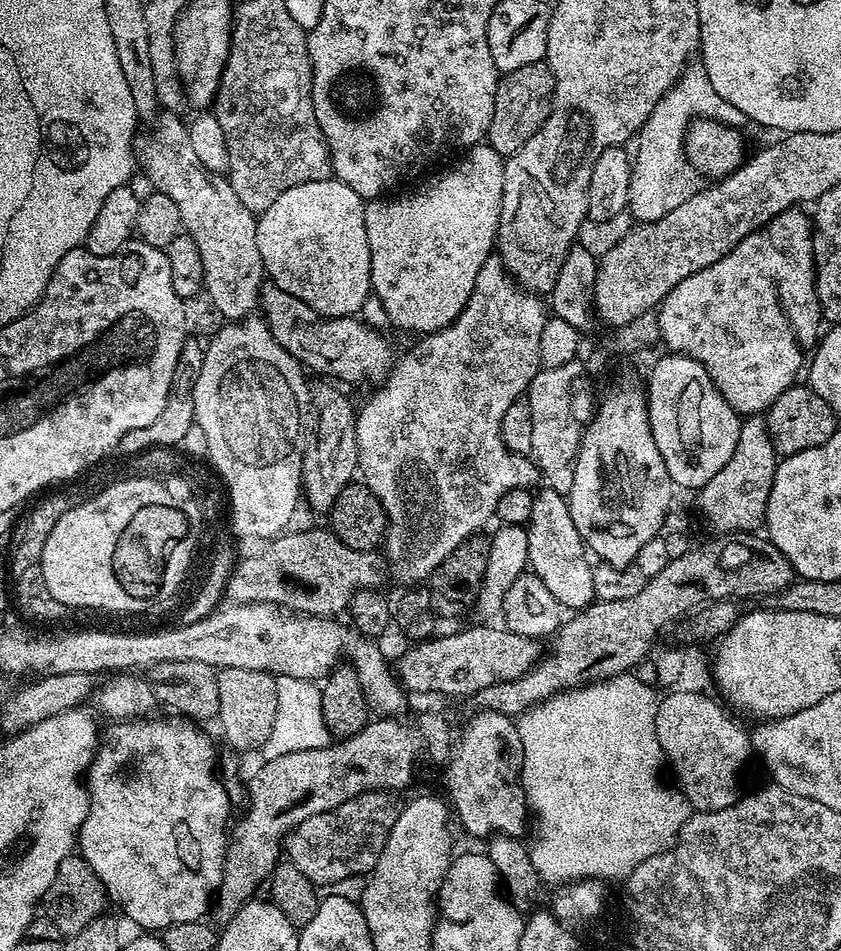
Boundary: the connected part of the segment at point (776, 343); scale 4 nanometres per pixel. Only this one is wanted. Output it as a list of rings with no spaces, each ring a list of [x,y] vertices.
[[[799,207],[788,208],[775,216],[765,228],[742,238],[742,242],[738,242],[726,258],[678,282],[678,286],[674,286],[674,290],[670,290],[658,306],[655,318],[660,340],[668,347],[665,349],[701,364],[722,398],[726,398],[740,417],[767,413],[778,394],[797,383],[796,375],[799,372],[801,375],[805,367],[806,353],[815,349],[822,332],[809,213]]]

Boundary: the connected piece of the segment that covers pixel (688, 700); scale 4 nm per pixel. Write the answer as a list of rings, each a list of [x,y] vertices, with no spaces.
[[[672,690],[668,696],[656,705],[656,737],[660,747],[660,755],[672,767],[676,775],[675,783],[678,785],[685,798],[688,800],[689,809],[698,812],[713,812],[726,810],[726,806],[734,806],[734,802],[742,795],[740,789],[740,775],[748,764],[748,759],[753,759],[754,749],[751,735],[743,732],[730,717],[724,713],[725,705],[711,700],[704,692],[684,692],[685,690]]]

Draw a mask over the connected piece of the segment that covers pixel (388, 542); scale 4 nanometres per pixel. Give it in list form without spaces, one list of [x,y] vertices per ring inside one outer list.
[[[499,255],[488,256],[486,262],[482,262],[482,270],[478,270],[478,282],[474,282],[474,294],[470,294],[470,302],[466,302],[462,314],[458,314],[458,318],[454,318],[454,322],[450,322],[450,326],[437,332],[421,335],[417,339],[420,341],[401,360],[399,357],[393,363],[391,372],[384,379],[384,383],[373,391],[376,393],[365,402],[364,409],[361,407],[357,411],[356,433],[358,434],[358,458],[360,459],[358,472],[361,477],[364,475],[362,477],[364,487],[372,491],[374,498],[378,498],[378,502],[382,502],[382,510],[386,510],[388,525],[384,531],[382,555],[388,565],[388,576],[391,579],[396,579],[398,583],[404,584],[402,586],[416,586],[427,581],[435,572],[436,567],[442,562],[446,562],[446,558],[450,558],[450,554],[454,554],[454,550],[463,540],[477,535],[483,529],[480,527],[488,519],[491,521],[495,517],[498,502],[501,500],[502,494],[506,494],[506,490],[535,489],[541,483],[542,477],[540,469],[536,466],[536,461],[528,456],[519,456],[516,452],[511,452],[506,446],[506,442],[502,442],[502,414],[509,409],[512,403],[527,393],[528,383],[535,378],[536,373],[542,367],[539,342],[542,339],[543,326],[550,316],[546,311],[545,301],[543,304],[540,300],[543,299],[537,293],[525,292],[513,280]]]

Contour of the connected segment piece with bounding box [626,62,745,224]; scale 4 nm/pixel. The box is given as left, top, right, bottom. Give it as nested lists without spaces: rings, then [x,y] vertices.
[[[692,62],[676,79],[676,85],[658,102],[658,106],[654,106],[650,118],[646,118],[635,137],[636,152],[634,148],[630,198],[626,209],[627,215],[633,216],[633,221],[648,224],[652,220],[661,220],[698,191],[698,173],[684,153],[684,136],[689,124],[697,118],[717,120],[733,126],[745,123],[744,115],[734,110],[734,106],[720,97],[714,86],[710,86],[703,63]]]

